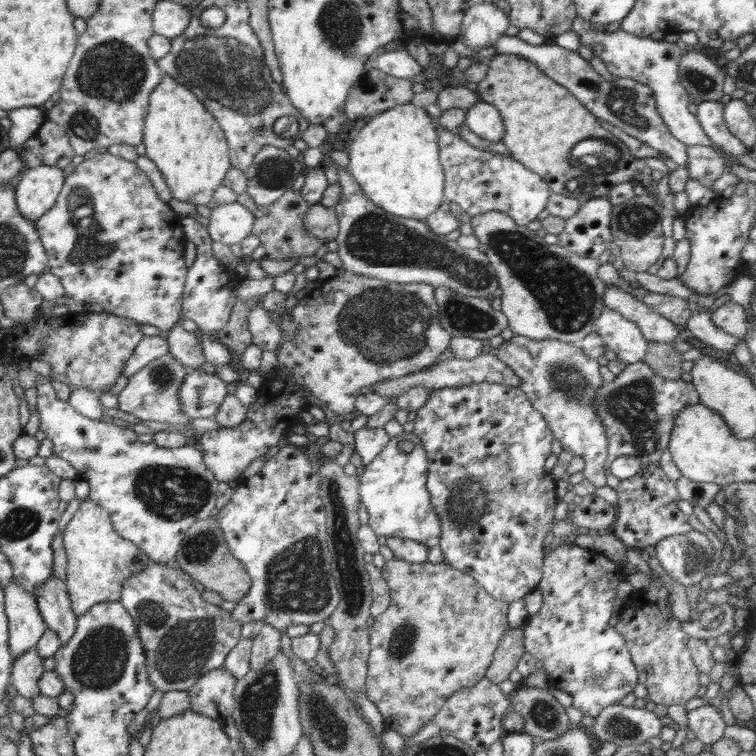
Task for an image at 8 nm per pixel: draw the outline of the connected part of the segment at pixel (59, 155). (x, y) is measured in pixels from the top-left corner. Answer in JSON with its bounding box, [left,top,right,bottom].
[18,121,75,169]

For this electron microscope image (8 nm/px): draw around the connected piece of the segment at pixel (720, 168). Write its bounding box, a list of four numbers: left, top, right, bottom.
[687,146,726,189]

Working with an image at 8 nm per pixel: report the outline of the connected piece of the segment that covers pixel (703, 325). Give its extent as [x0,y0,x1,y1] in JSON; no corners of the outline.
[685,306,740,353]

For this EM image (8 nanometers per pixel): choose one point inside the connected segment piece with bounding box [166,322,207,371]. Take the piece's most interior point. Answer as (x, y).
(185, 346)

